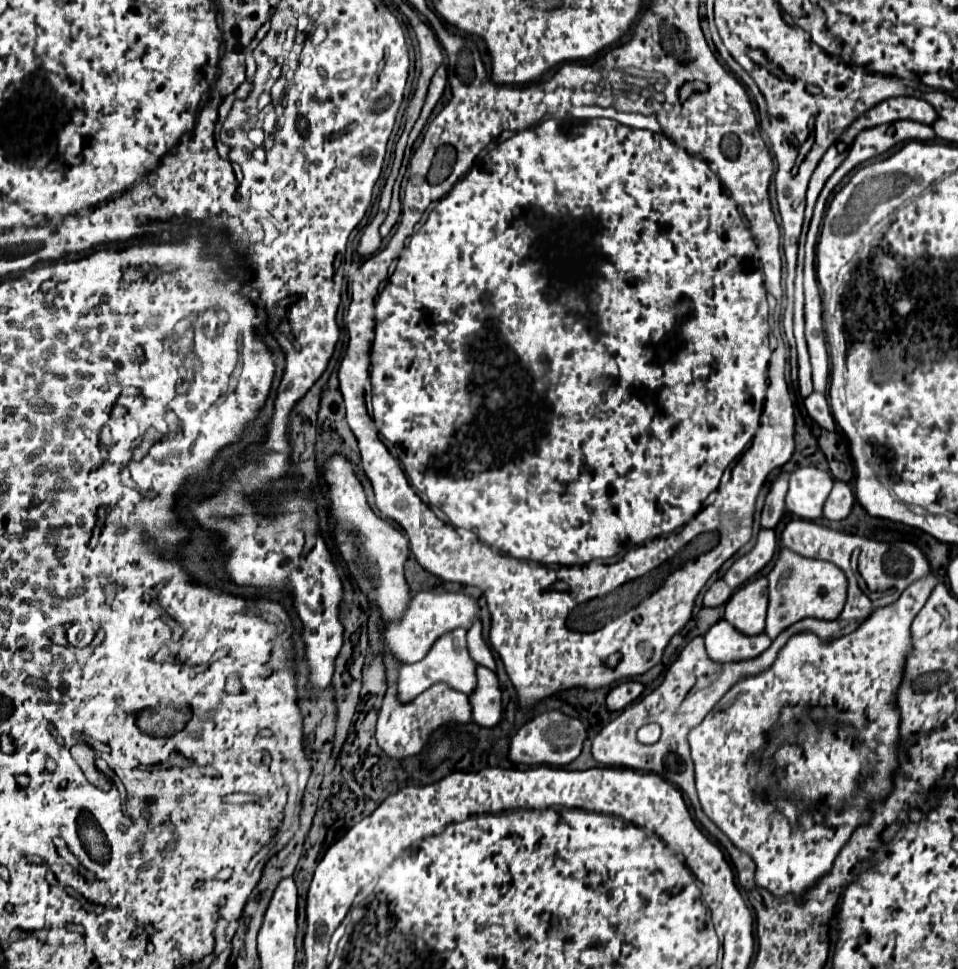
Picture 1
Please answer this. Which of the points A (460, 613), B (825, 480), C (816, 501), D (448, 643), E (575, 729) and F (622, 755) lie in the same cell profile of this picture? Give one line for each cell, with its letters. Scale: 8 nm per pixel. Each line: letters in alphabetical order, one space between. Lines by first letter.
A
B C
D
E
F

